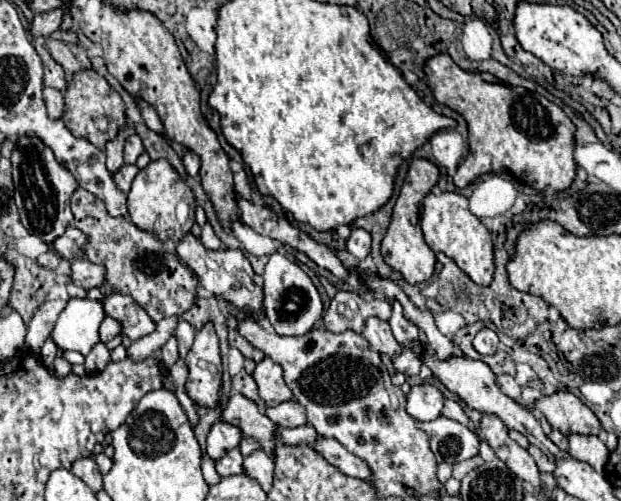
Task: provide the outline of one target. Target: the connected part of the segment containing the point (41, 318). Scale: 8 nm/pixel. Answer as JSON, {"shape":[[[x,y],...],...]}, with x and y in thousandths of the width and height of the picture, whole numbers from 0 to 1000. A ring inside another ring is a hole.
{"shape":[[[72,599],[72,607],[56,623],[50,643],[43,647],[43,675],[40,675],[40,699],[63,707],[63,695],[79,675],[85,647],[92,643],[92,631],[105,615],[105,599]]]}

